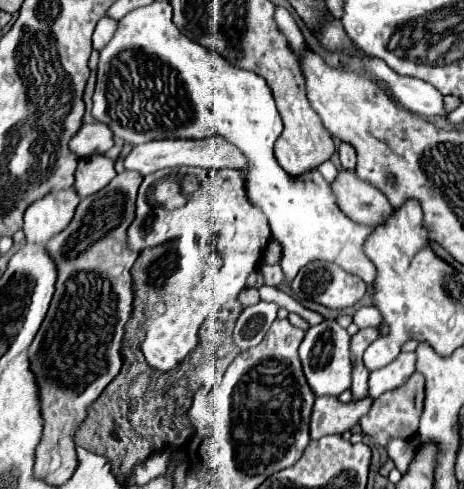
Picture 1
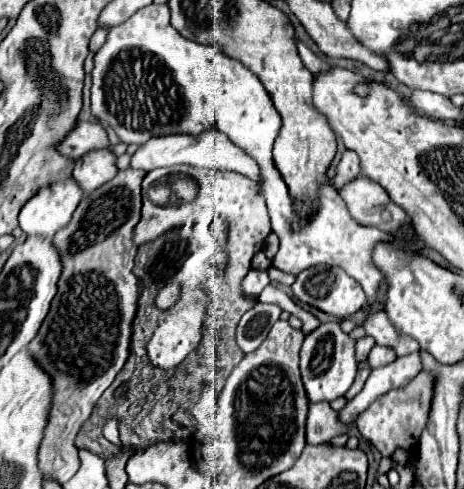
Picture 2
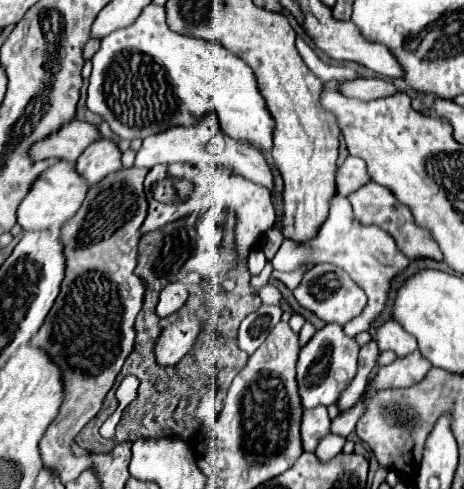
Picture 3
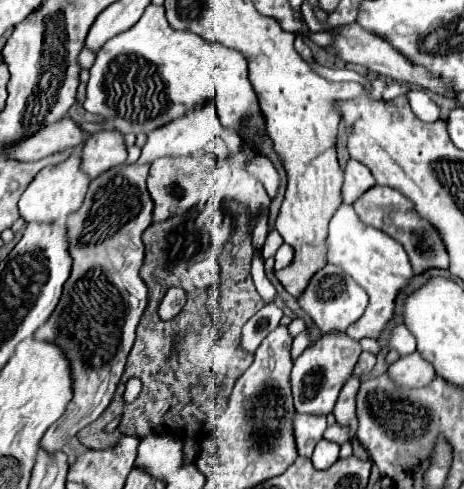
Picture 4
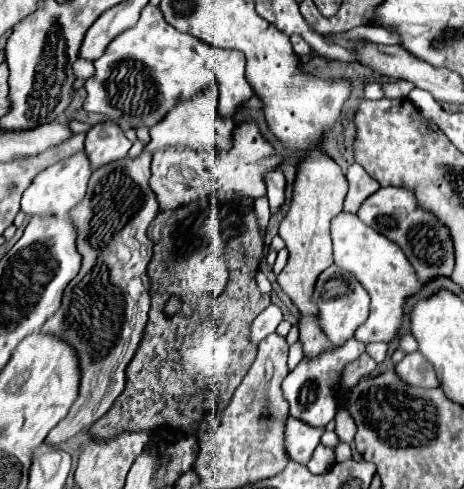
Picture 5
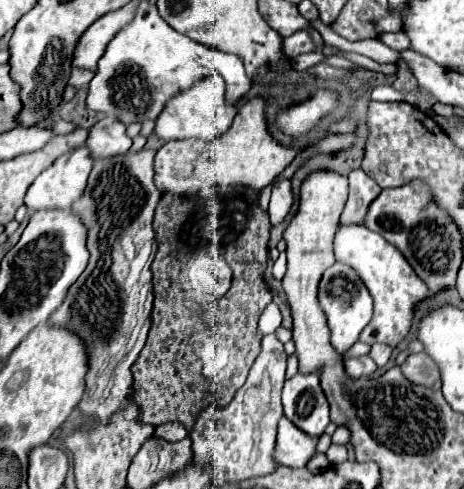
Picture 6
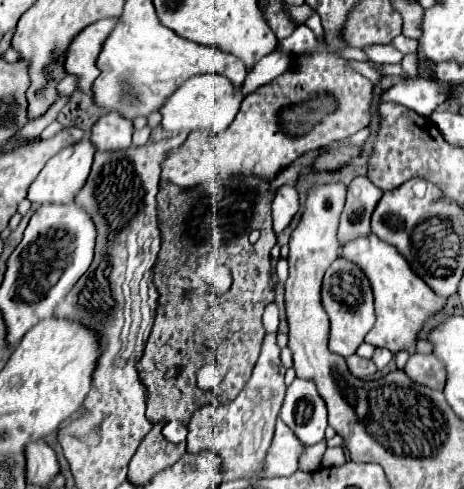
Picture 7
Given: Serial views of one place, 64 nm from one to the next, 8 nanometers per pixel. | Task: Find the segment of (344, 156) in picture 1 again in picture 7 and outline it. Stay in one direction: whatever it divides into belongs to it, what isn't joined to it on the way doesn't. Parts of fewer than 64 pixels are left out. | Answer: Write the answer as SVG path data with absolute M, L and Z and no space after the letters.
M358 176L352 180L346 196L346 206L340 214L340 228L338 228L340 246L370 234L370 216L382 194L384 192L376 188L366 176Z

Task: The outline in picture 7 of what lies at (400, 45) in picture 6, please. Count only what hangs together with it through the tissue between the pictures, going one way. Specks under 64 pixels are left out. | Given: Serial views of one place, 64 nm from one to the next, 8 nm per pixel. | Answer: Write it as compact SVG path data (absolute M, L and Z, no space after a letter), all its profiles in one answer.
M400 34L391 42L396 49L400 50L404 55L409 53L417 52L418 43L416 40L405 37L403 34Z

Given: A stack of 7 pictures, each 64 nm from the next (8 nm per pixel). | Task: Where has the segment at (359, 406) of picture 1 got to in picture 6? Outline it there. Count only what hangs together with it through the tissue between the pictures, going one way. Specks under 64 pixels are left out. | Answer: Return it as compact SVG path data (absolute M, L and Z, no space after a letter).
M282 418L278 422L278 438L272 454L276 466L304 468L308 464L308 458L314 454L314 448L316 440L308 440L308 436L304 436L304 432L298 432L298 428L288 418Z

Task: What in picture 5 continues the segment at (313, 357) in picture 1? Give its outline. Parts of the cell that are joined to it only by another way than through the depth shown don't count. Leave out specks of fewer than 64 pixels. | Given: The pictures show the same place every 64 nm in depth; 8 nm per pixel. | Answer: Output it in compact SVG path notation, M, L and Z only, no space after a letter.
M348 340L348 344L334 348L332 352L324 352L320 354L316 360L302 360L294 372L290 372L282 384L282 392L284 398L290 404L290 416L302 420L308 426L314 428L324 428L330 420L334 420L336 414L336 402L334 402L334 384L338 384L338 376L342 376L344 366L350 360L356 360L362 352L366 350L366 346L358 340Z

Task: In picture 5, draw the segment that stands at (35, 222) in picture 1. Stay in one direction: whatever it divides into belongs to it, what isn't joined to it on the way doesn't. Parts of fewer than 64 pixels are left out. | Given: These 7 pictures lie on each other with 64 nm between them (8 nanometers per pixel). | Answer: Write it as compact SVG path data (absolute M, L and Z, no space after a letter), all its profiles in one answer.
M84 150L56 162L54 166L48 166L34 178L34 182L24 192L22 210L28 216L66 216L84 198L90 174L92 170L90 170L90 162Z

